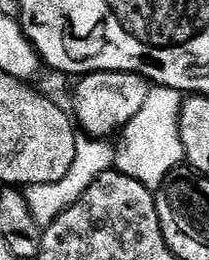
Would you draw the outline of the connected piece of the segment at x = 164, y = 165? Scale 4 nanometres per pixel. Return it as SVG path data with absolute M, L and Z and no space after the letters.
M152 86L148 97L139 114L131 119L131 123L125 125L121 131L115 153L115 165L109 156L113 149L110 142L88 135L82 136L77 142L75 151L75 163L71 163L71 171L59 179L59 183L39 183L38 185L24 186L23 192L27 199L27 207L31 207L31 215L35 215L35 223L47 226L55 223L67 207L71 207L99 179L99 175L110 172L113 168L116 172L138 179L149 189L157 190L183 162L181 136L179 135L178 123L181 118L181 103L183 95L177 89Z

